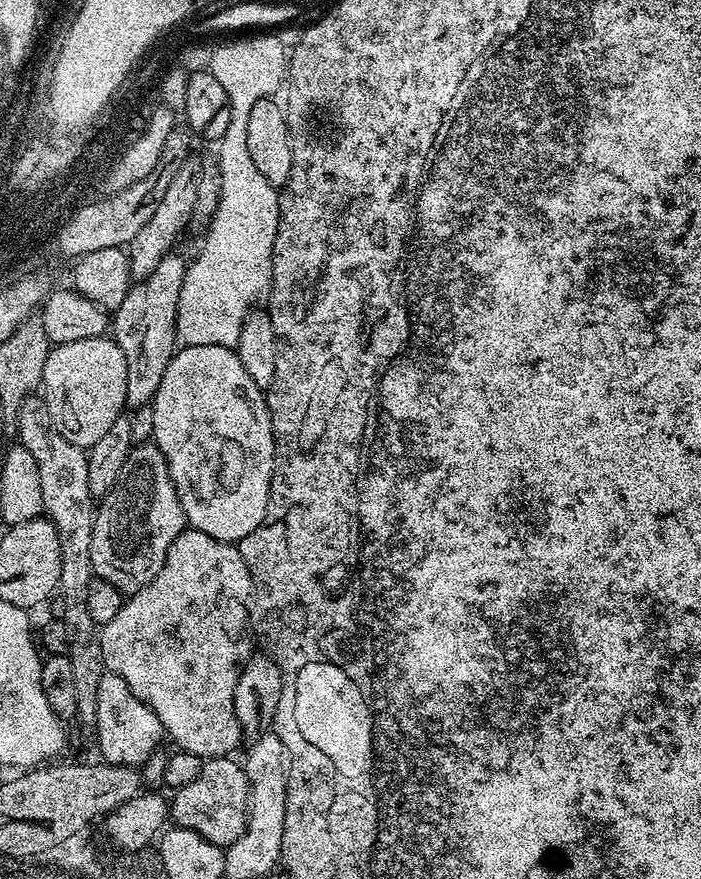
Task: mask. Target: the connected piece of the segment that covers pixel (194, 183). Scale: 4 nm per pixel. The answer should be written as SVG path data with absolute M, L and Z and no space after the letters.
M192 158L185 159L184 163L178 166L174 178L170 178L166 186L166 194L162 194L162 202L154 206L154 214L150 214L146 226L142 226L142 230L138 230L138 234L134 234L132 241L127 244L132 275L137 281L142 281L148 275L153 274L155 268L158 267L158 262L175 249L172 247L175 246L176 239L183 234L184 227L191 221L193 222L201 177L202 172L196 169Z

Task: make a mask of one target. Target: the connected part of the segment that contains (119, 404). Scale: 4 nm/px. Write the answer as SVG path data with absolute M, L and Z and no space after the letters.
M100 335L82 338L81 341L57 344L51 349L49 356L43 357L44 375L42 377L42 399L50 410L50 418L54 426L74 446L89 450L100 438L105 437L115 420L126 408L127 364L122 350L112 338Z

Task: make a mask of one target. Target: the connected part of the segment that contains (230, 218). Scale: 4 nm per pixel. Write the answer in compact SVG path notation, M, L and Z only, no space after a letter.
M252 66L244 76L222 76L218 78L222 90L226 90L226 98L230 106L230 126L226 126L226 134L218 141L220 153L216 156L216 164L220 167L218 179L220 183L220 199L215 201L215 212L208 225L208 233L204 236L204 245L200 253L193 258L185 270L182 282L181 297L178 298L176 335L181 345L190 346L226 346L235 348L244 319L248 316L255 300L263 301L272 291L272 251L280 225L280 198L277 185L266 182L262 178L258 166L250 159L250 149L246 143L246 122L250 122L250 110L254 107L252 100Z

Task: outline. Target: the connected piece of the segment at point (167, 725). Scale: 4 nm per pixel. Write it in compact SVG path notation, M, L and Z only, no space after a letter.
M188 526L174 538L162 570L146 587L127 597L118 614L99 629L105 669L122 678L134 695L154 710L167 739L169 736L179 751L198 754L201 761L235 753L242 741L234 714L234 686L238 686L240 670L254 652L248 641L246 601L251 595L250 570L239 547Z

